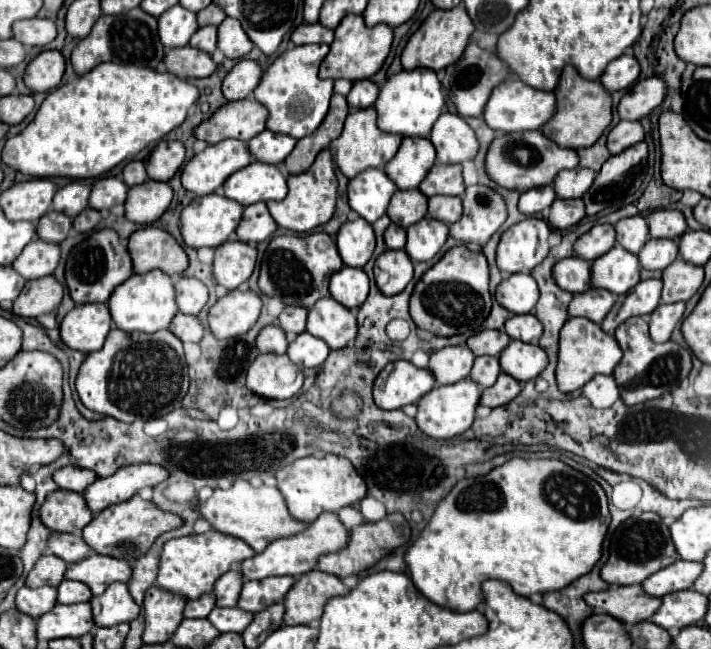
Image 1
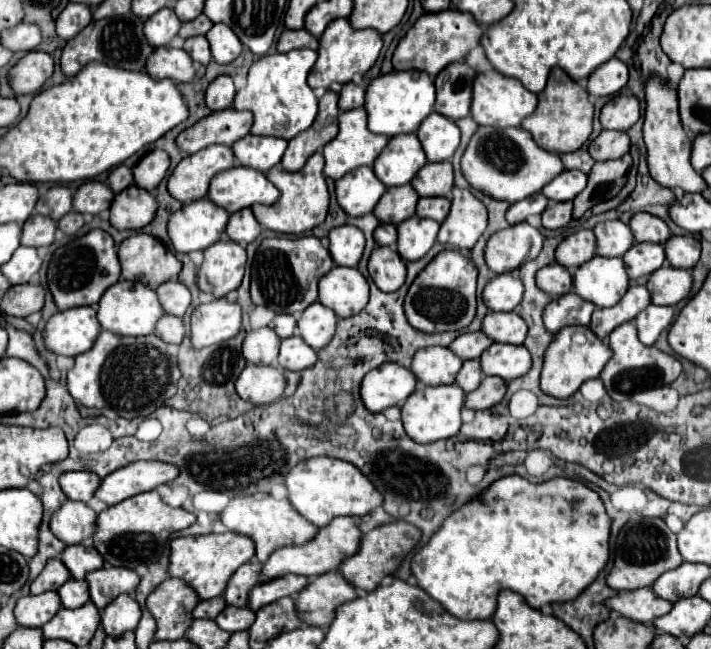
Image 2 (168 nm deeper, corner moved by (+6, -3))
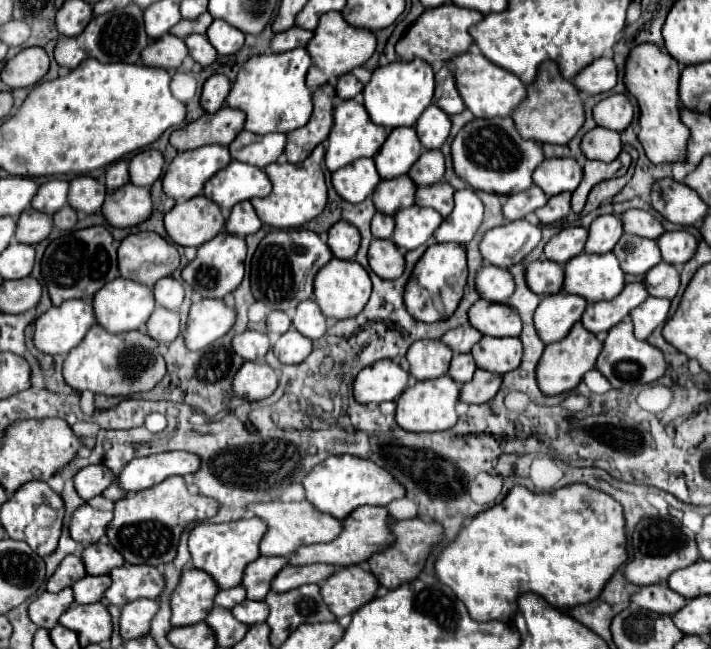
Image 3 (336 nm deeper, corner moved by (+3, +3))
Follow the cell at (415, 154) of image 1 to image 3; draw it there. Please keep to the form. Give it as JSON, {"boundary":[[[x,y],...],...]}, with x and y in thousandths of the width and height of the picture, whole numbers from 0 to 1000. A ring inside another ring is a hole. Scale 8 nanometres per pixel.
{"boundary":[[[558,196],[550,199],[544,217],[536,223],[530,239],[525,242],[536,276],[553,276],[572,270],[575,257],[589,245],[595,227],[586,214],[581,196]]]}

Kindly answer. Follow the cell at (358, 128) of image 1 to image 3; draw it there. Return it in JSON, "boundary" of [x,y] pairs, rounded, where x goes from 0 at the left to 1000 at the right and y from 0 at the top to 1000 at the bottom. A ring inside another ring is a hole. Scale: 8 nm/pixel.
{"boundary":[[[496,153],[474,162],[471,171],[468,171],[468,180],[471,180],[471,193],[463,205],[463,214],[460,214],[463,223],[460,223],[460,233],[457,233],[457,257],[466,267],[491,254],[491,251],[496,251],[496,248],[502,248],[502,245],[508,245],[508,242],[525,242],[547,208],[547,202],[541,196],[527,193],[519,183],[513,165],[502,156],[496,156]]]}

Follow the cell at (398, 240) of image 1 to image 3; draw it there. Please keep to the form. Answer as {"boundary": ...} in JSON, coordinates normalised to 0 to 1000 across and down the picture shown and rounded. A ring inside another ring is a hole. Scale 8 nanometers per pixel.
{"boundary":[[[530,328],[522,341],[522,356],[525,356],[525,365],[530,365],[530,368],[550,368],[553,353],[556,353],[556,341],[550,331]]]}

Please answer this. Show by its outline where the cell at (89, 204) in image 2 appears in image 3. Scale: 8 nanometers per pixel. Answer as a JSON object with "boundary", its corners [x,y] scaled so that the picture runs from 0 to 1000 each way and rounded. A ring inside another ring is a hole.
{"boundary":[[[105,273],[97,288],[97,316],[108,325],[134,328],[148,310],[148,282],[131,273]]]}

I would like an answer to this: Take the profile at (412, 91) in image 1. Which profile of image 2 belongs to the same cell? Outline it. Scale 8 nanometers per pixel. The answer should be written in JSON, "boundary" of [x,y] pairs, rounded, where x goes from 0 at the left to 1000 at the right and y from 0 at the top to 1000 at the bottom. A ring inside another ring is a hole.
{"boundary":[[[577,106],[577,109],[549,109],[520,125],[515,137],[512,168],[518,174],[518,199],[523,205],[537,208],[563,208],[563,205],[585,205],[591,190],[608,174],[613,153],[610,128],[602,112]]]}

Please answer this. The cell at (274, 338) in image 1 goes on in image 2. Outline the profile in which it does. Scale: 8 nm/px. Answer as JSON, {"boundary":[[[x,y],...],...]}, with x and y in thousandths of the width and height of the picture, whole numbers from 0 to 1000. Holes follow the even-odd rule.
{"boundary":[[[368,504],[360,510],[352,510],[340,529],[340,547],[349,559],[357,562],[383,562],[391,550],[394,522],[380,504]]]}

